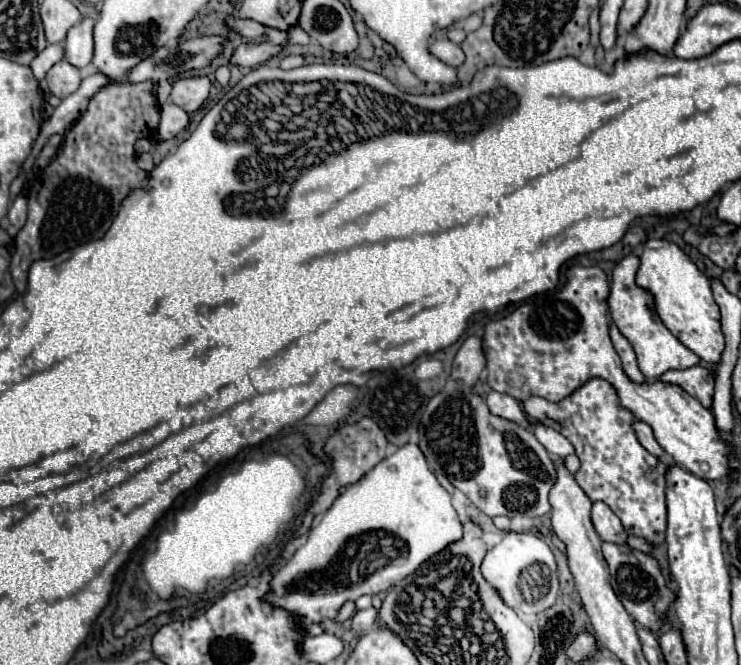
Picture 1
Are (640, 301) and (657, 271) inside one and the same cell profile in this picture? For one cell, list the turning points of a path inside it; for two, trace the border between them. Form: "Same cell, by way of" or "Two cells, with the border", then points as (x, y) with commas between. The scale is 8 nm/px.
Two cells, with the border (638, 253), (640, 255), (640, 268), (636, 275), (636, 281), (641, 288), (646, 288), (650, 292), (656, 313), (663, 321), (663, 324), (669, 329)

